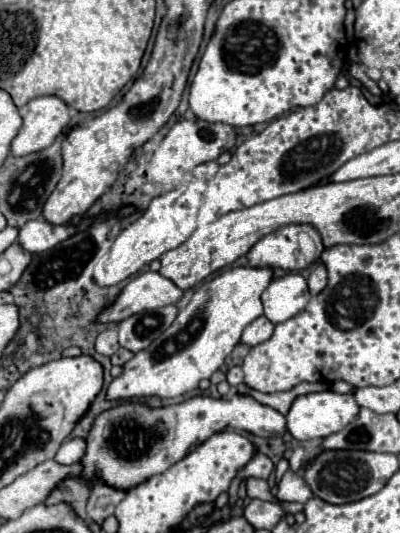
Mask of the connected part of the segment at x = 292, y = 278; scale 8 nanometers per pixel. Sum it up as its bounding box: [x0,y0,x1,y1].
[261,272,311,324]

